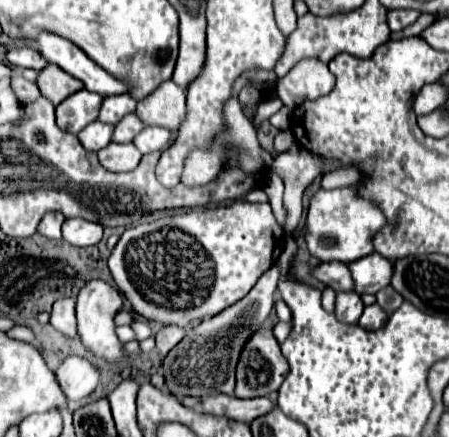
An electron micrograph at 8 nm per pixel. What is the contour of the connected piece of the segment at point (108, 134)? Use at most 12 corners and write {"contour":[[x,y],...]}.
{"contour":[[94,122],[78,140],[92,152],[112,142],[114,126]]}

